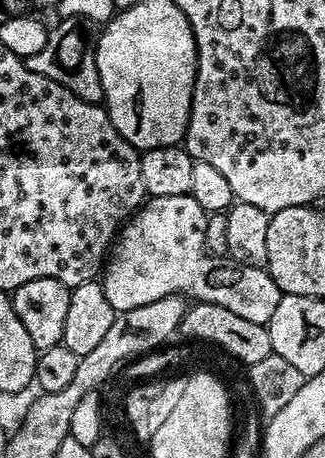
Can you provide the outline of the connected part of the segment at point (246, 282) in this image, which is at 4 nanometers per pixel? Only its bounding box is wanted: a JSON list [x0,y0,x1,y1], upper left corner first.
[102,194,281,325]

